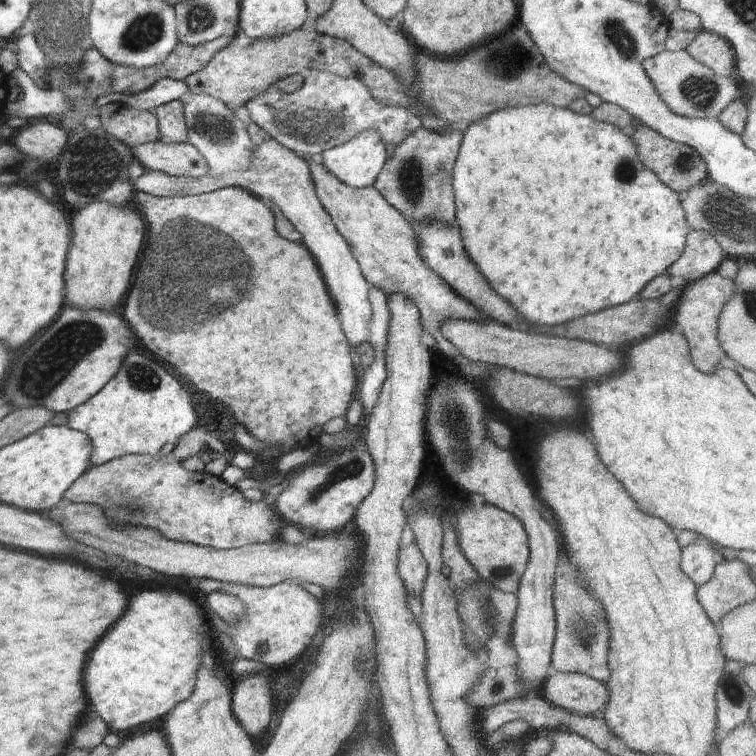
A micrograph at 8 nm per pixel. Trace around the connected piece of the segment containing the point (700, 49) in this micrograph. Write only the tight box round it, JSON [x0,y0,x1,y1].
[687,31,735,76]

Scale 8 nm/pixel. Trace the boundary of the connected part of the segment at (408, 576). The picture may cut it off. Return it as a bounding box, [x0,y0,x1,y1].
[397,543,428,597]

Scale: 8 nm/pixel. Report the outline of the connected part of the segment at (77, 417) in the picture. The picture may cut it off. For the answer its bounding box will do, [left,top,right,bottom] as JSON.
[67,351,197,466]

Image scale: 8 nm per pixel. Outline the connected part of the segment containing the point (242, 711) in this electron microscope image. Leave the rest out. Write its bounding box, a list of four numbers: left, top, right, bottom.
[232,674,275,738]

